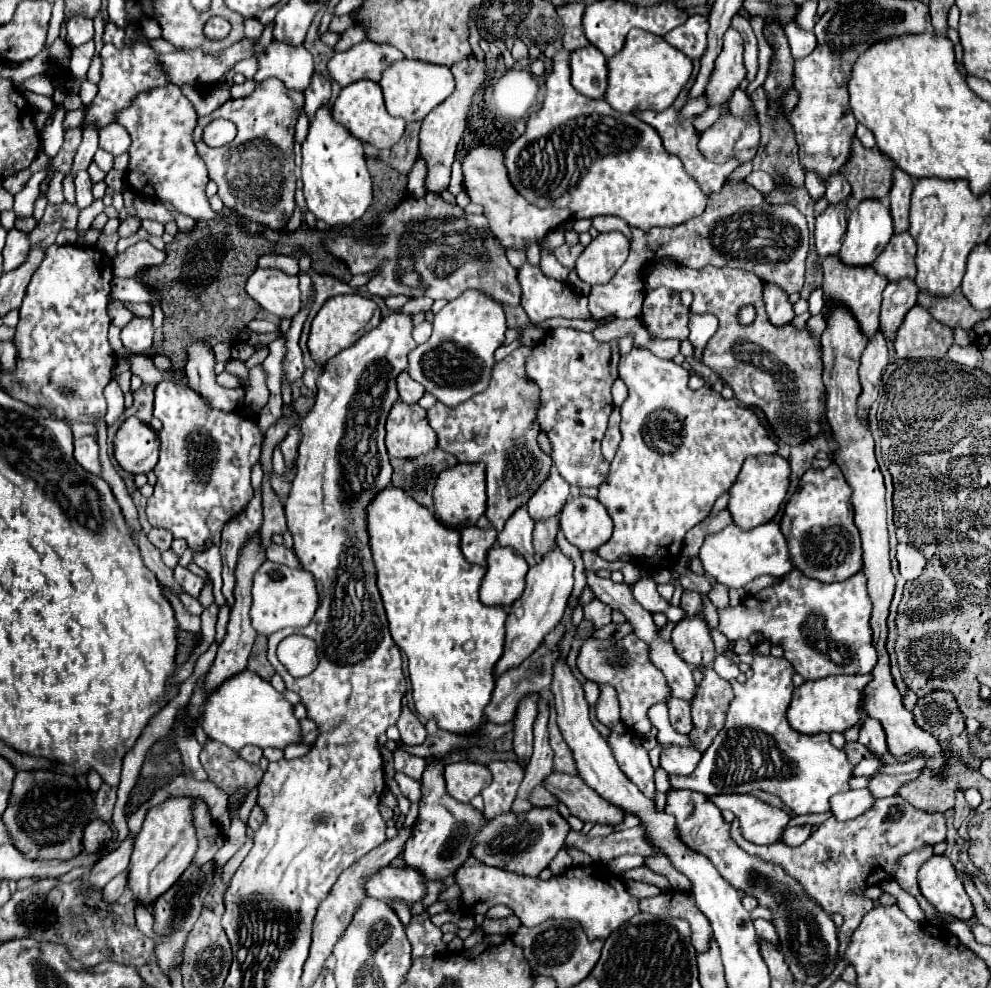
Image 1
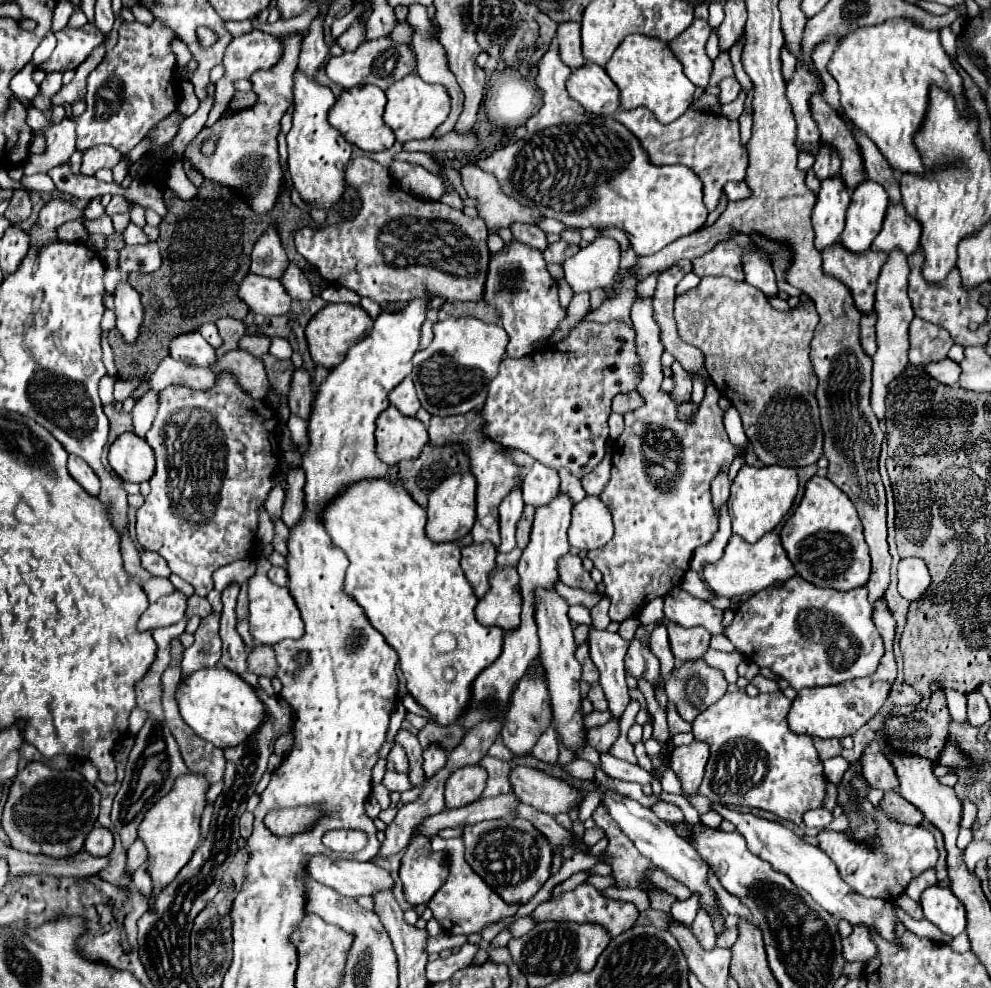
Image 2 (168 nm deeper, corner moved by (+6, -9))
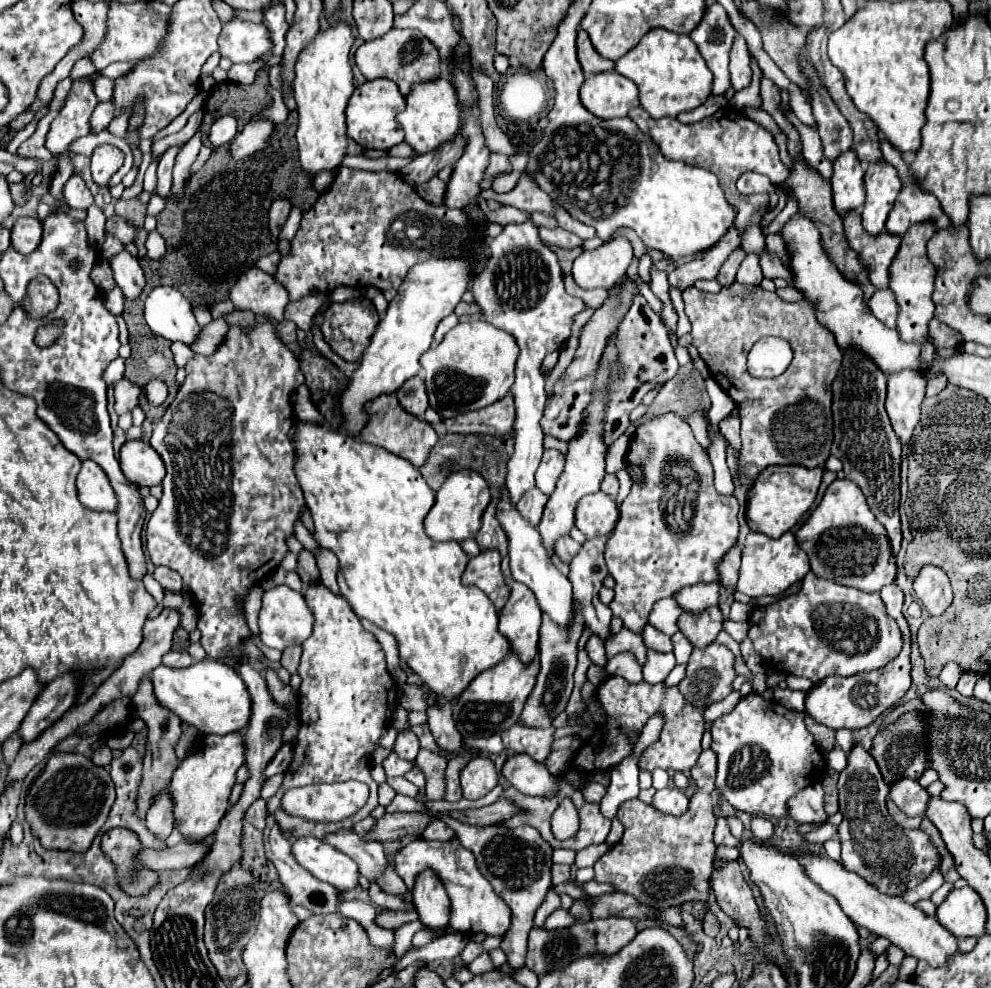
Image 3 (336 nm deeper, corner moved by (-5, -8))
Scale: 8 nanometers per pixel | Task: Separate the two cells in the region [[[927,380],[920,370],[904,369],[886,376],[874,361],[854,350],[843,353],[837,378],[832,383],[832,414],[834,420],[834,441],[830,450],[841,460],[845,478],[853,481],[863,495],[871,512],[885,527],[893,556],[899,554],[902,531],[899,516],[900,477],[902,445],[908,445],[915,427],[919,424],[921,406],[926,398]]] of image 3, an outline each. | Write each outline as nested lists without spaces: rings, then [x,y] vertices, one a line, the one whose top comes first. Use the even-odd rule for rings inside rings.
[[[854,350],[843,353],[837,378],[832,383],[834,441],[830,454],[841,460],[845,478],[859,486],[865,495],[871,512],[887,531],[893,556],[897,556],[902,542],[899,518],[902,445],[885,409],[887,382],[888,376],[870,358]]]
[[[904,369],[888,376],[885,409],[901,445],[908,445],[919,424],[926,386],[920,370]]]

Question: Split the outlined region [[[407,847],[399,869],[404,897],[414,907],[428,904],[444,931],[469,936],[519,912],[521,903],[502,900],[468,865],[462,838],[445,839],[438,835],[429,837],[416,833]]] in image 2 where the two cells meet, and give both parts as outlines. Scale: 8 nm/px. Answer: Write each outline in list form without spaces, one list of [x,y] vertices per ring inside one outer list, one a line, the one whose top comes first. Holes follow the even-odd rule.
[[[416,833],[410,839],[406,853],[402,856],[399,876],[404,884],[404,897],[412,906],[427,905],[436,891],[442,887],[445,879],[448,879],[449,866],[446,854],[441,851],[431,850],[431,837]]]
[[[438,835],[431,837],[431,850],[441,851],[446,854],[449,866],[448,879],[445,879],[441,888],[431,898],[428,906],[434,913],[434,918],[439,922],[444,931],[450,934],[469,936],[480,933],[488,925],[496,923],[500,919],[515,916],[521,907],[521,903],[509,903],[500,898],[499,894],[490,888],[481,876],[478,876],[468,865],[464,853],[462,838],[445,839]]]

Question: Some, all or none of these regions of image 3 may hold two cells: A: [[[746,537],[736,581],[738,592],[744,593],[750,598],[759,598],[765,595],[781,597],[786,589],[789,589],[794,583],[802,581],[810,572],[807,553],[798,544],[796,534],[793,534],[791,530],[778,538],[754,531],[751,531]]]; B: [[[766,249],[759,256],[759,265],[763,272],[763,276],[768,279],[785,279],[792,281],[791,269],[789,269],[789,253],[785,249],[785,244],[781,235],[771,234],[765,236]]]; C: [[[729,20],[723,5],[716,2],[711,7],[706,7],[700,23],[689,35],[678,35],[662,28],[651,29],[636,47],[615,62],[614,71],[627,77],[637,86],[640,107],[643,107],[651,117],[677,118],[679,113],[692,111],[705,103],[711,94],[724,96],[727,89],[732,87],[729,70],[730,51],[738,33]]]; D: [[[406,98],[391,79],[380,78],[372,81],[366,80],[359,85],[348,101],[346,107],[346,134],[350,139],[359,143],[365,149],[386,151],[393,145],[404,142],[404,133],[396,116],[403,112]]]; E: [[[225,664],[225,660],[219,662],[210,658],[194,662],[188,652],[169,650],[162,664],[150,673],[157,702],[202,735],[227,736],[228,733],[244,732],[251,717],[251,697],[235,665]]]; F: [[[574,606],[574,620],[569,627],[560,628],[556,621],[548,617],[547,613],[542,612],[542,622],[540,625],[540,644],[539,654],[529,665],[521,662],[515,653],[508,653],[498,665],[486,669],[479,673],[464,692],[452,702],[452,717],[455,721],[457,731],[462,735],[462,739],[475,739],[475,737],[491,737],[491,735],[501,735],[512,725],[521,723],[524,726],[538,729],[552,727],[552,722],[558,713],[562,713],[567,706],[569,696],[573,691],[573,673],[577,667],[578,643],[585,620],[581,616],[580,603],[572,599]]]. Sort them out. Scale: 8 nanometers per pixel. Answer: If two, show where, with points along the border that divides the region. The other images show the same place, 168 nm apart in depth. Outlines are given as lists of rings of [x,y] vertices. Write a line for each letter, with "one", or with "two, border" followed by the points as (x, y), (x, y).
A: one
B: two, border (766, 248), (770, 248), (787, 267)
C: two, border (689, 35), (712, 75), (712, 93)
D: one
E: two, border (194, 662), (179, 668), (161, 664)
F: two, border (538, 655), (539, 670), (536, 674), (534, 686), (524, 702), (519, 715), (519, 722)

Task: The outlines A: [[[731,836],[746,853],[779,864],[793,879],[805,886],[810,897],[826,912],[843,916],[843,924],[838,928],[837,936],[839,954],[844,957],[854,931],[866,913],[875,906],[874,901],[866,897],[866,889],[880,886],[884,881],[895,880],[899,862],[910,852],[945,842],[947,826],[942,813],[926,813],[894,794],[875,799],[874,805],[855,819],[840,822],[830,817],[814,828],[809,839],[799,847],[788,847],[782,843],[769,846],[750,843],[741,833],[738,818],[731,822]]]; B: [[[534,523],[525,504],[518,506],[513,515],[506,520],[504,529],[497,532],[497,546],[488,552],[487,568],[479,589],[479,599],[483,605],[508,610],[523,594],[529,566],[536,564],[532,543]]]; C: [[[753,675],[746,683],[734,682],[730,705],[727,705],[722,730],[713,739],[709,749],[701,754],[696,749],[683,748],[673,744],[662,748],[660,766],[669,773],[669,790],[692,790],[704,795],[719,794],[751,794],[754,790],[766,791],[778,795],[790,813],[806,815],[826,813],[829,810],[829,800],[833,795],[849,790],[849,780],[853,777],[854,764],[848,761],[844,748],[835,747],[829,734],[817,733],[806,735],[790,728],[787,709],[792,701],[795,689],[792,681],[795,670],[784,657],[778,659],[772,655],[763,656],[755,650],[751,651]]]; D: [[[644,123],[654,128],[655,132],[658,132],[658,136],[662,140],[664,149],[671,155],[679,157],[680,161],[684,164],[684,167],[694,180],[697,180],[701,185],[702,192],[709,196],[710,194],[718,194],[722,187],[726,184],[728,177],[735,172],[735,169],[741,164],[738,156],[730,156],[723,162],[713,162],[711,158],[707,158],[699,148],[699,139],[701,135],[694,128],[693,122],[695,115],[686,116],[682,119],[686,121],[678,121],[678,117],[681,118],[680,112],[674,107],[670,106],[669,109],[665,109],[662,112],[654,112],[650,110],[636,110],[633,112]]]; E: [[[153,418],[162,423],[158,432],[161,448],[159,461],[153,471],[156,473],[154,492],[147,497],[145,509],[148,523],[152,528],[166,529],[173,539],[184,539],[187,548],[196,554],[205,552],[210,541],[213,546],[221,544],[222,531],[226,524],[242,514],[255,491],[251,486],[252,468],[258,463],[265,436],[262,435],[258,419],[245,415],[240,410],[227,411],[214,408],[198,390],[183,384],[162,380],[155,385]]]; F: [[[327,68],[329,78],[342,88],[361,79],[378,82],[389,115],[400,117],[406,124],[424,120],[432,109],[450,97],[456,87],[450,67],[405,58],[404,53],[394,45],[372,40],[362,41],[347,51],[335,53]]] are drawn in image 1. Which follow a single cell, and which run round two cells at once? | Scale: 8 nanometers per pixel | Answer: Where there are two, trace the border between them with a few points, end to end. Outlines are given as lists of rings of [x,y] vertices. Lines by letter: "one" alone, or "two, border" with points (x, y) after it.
A: one
B: two, border (497, 546), (513, 548), (523, 556), (528, 566)
C: two, border (702, 754), (695, 768), (688, 774), (669, 773)
D: one
E: one
F: two, border (405, 58), (394, 62), (388, 67), (382, 73), (379, 81)

